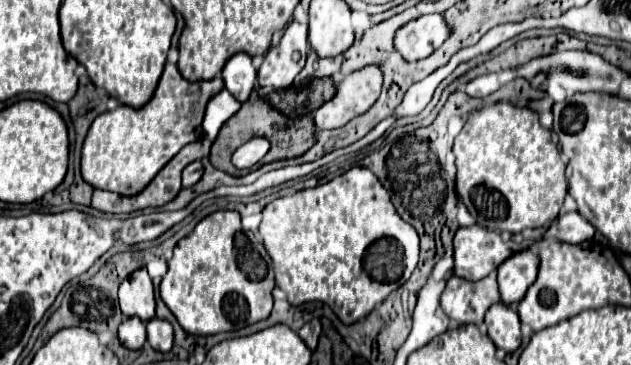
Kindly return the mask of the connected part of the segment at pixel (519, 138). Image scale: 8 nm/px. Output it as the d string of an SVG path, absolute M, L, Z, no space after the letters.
M494 103L482 111L474 111L454 139L452 151L456 155L456 193L476 219L476 225L488 227L490 231L522 233L524 229L544 227L558 217L568 193L568 181L564 175L566 165L562 163L552 141L552 131L544 129L538 121L538 115L528 107Z

